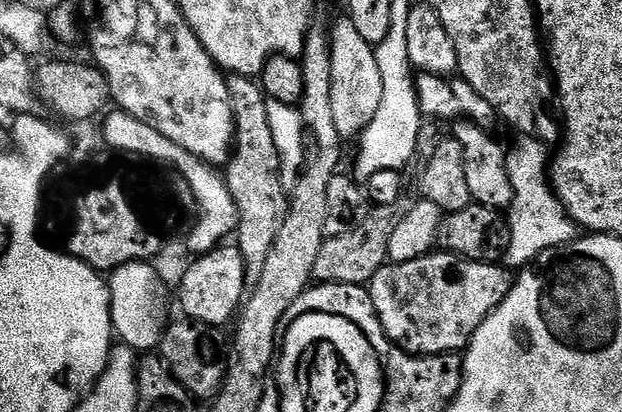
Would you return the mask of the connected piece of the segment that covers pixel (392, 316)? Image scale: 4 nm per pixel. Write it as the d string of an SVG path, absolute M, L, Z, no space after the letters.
M435 250L429 252L426 256L412 258L412 262L400 262L399 264L393 262L385 263L368 283L368 291L372 298L374 313L380 318L380 326L384 326L384 334L388 334L388 338L392 343L400 346L405 352L410 353L411 356L445 356L447 354L461 353L470 347L470 339L474 337L476 330L488 319L490 313L500 306L500 302L504 302L507 294L513 290L515 277L513 275L509 276L509 274L511 275L501 263L485 264L483 260L466 260L462 256L454 256L450 252Z

